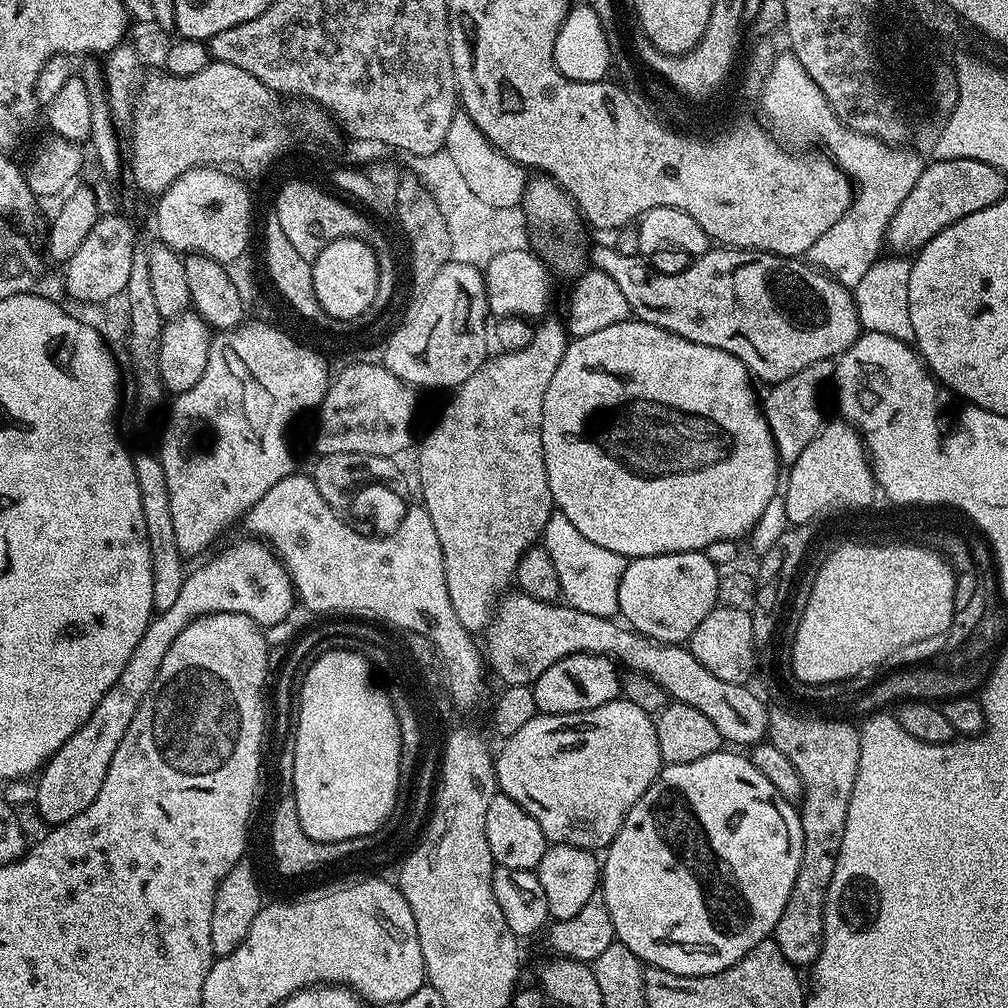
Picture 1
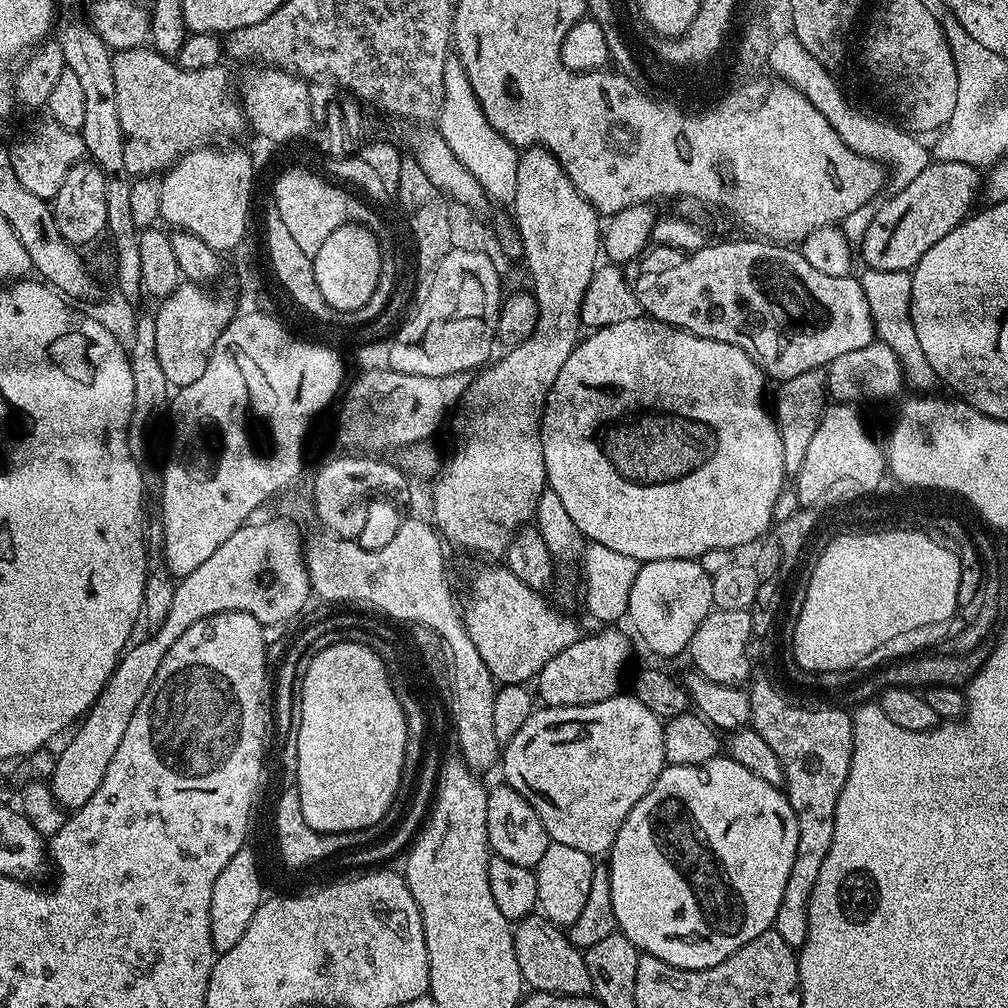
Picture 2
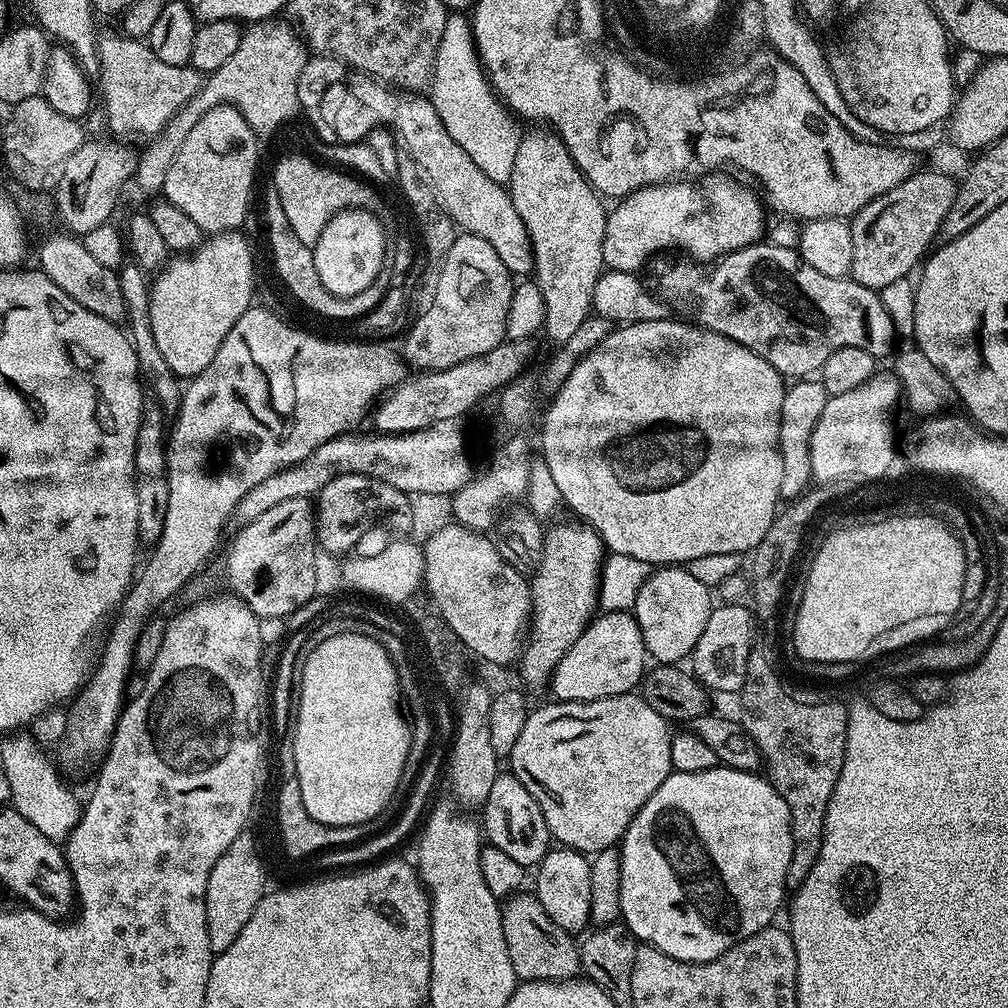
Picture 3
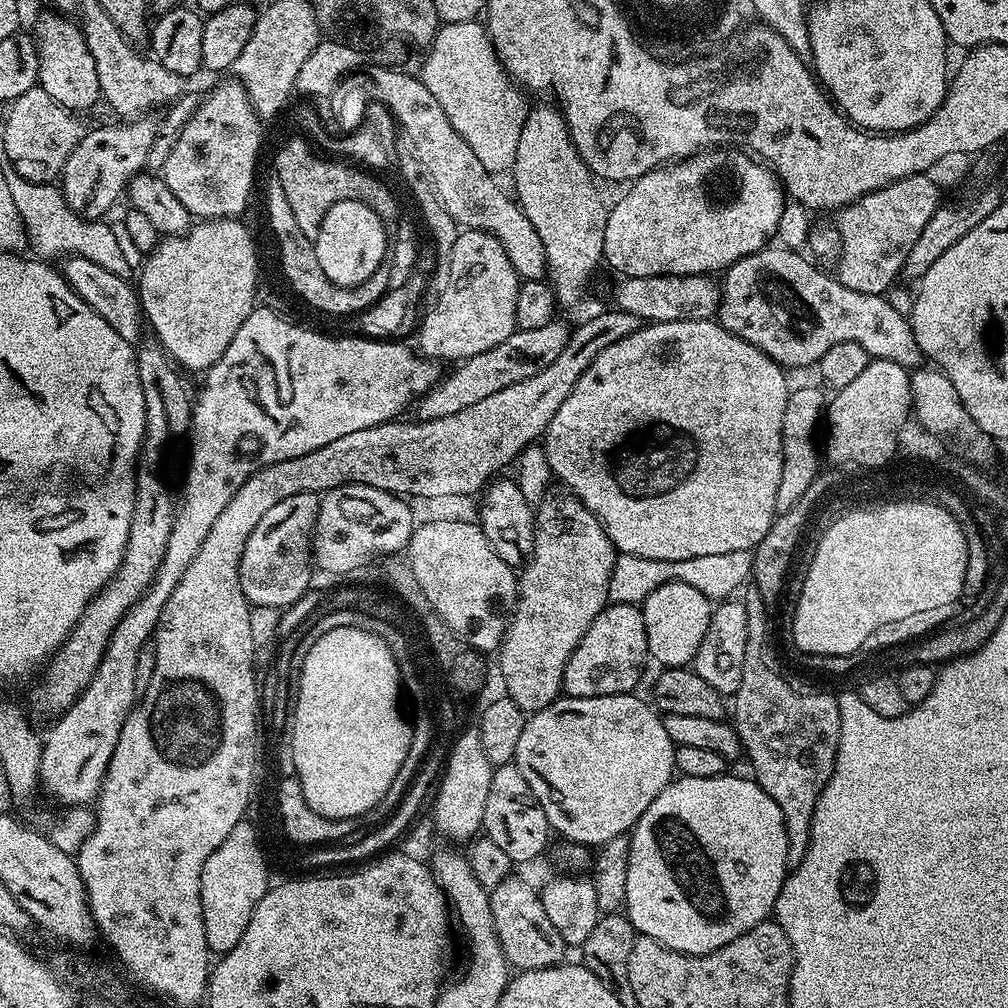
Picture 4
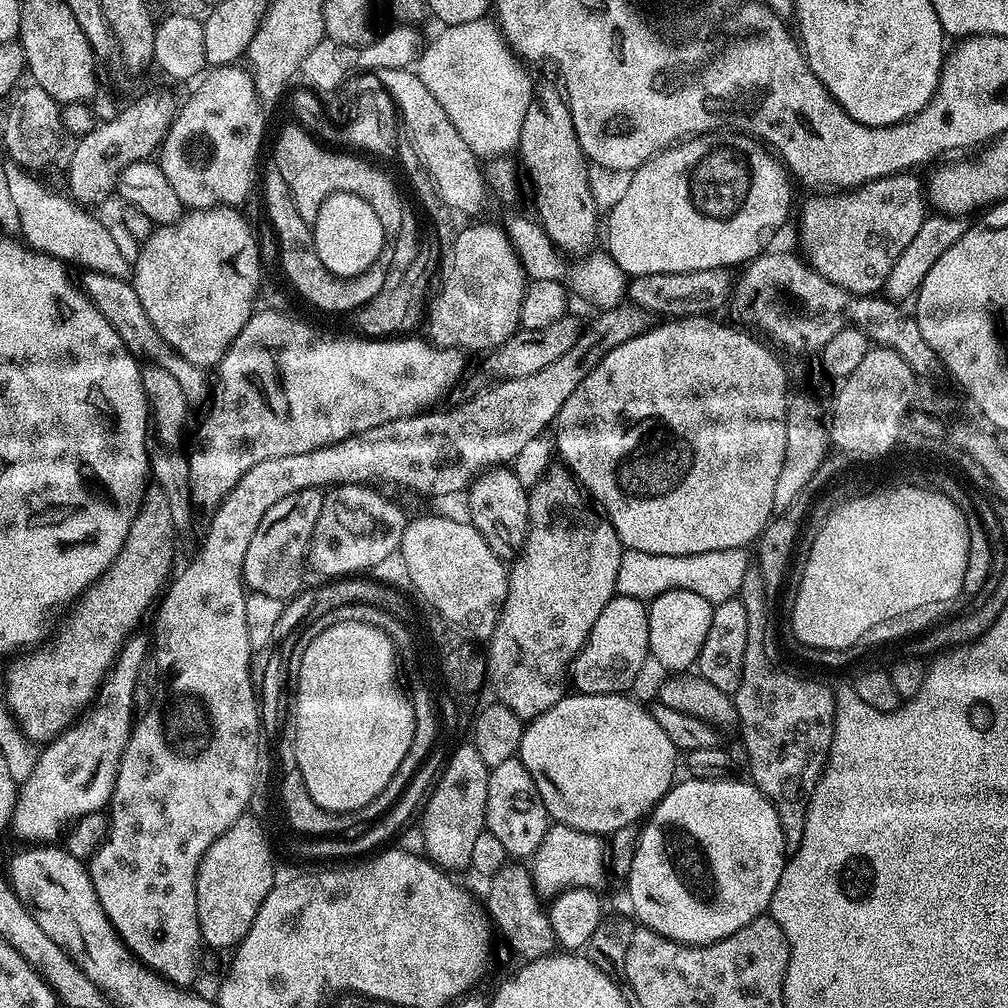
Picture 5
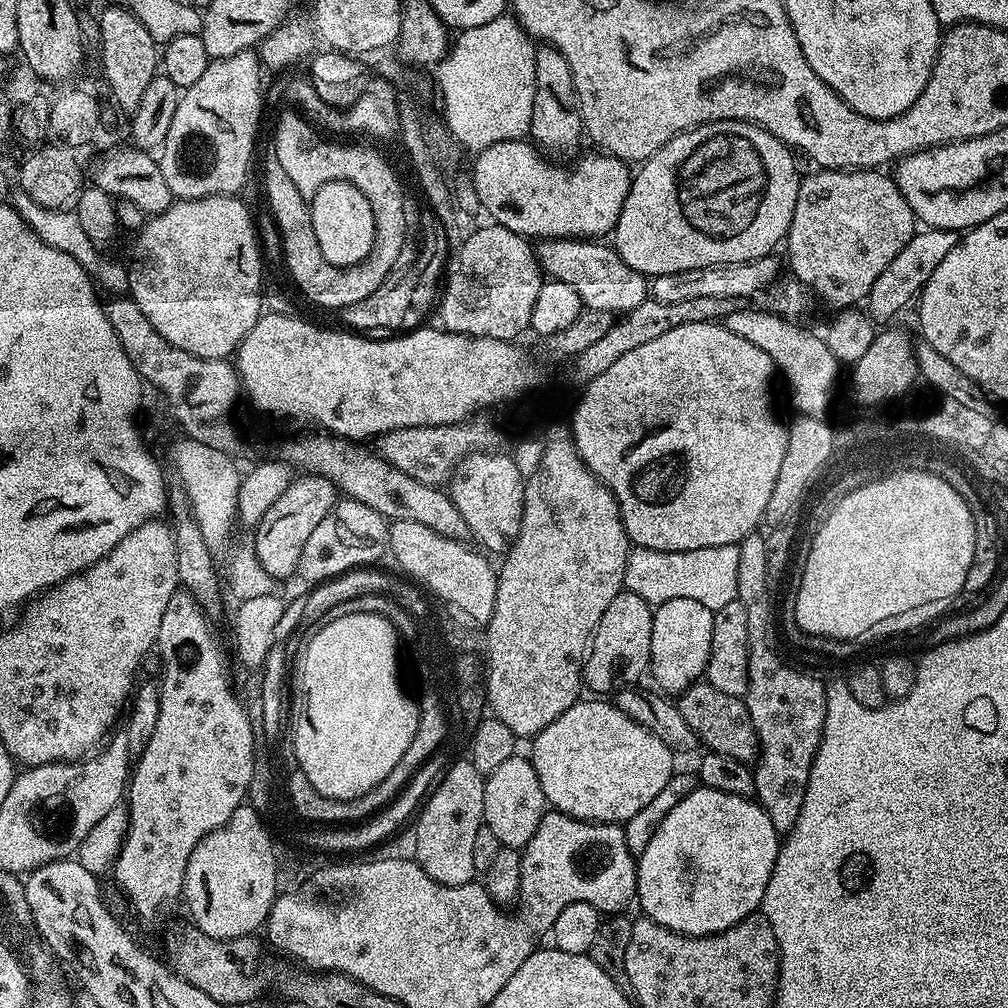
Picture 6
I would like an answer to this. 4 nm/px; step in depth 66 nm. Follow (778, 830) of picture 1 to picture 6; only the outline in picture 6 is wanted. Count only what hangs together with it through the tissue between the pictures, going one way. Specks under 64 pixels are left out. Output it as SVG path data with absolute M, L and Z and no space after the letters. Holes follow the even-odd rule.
M697 786L662 818L650 842L639 849L636 861L636 895L647 919L687 936L709 936L725 932L760 908L766 882L780 853L781 837L767 812L755 799L726 794L722 790Z

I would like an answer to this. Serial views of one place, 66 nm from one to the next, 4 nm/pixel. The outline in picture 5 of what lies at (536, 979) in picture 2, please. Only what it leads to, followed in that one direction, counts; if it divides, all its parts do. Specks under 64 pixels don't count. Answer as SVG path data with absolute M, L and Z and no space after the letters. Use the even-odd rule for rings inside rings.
M506 862L487 881L488 904L486 900L486 911L488 919L494 925L495 931L504 935L504 940L517 952L521 961L536 960L539 956L550 956L557 951L556 935L548 921L548 913L545 905L538 897L536 888L533 886L532 874L527 867L524 868L520 862Z

